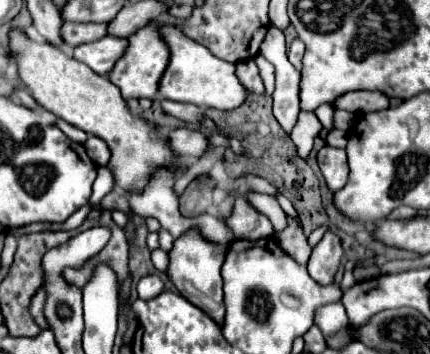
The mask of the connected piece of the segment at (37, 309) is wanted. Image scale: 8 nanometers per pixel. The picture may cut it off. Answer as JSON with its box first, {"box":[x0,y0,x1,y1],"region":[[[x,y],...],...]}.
{"box":[31,288,49,328],"region":[[[40,288],[37,291],[37,296],[33,298],[33,302],[31,302],[31,316],[37,320],[37,324],[41,326],[41,328],[49,328],[49,324],[47,324],[47,318],[45,318],[45,314],[43,314],[43,305],[46,299],[46,291],[44,288]]]}

